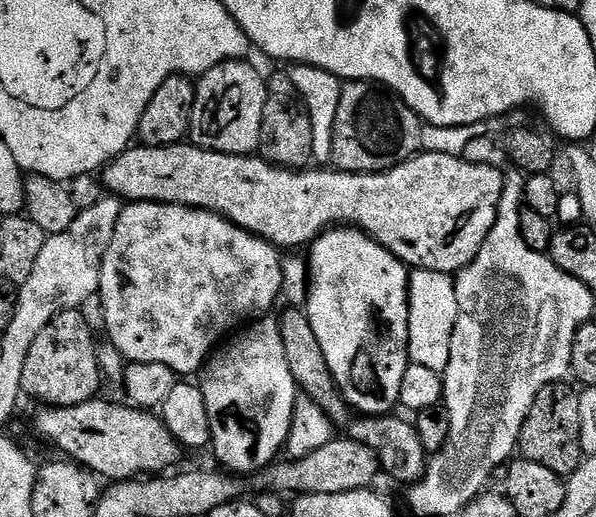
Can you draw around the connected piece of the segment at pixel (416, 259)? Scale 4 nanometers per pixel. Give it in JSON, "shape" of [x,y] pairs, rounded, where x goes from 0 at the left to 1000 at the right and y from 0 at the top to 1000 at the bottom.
{"shape":[[[305,277],[302,280],[282,280],[280,284],[253,284],[252,280],[225,279],[221,284],[210,288],[198,302],[190,306],[181,319],[174,321],[173,358],[185,375],[208,385],[211,391],[221,393],[227,389],[265,389],[275,397],[317,397],[324,404],[352,404],[356,412],[367,412],[371,418],[391,427],[403,443],[414,445],[416,451],[424,451],[431,458],[440,458],[445,466],[453,466],[455,472],[466,478],[477,474],[512,474],[532,464],[540,451],[560,439],[586,439],[597,437],[609,449],[617,451],[621,458],[638,466],[656,487],[661,489],[669,503],[680,507],[681,513],[695,522],[721,520],[723,524],[737,524],[738,528],[765,530],[768,524],[782,520],[797,501],[797,493],[810,478],[810,470],[817,462],[817,455],[824,447],[824,439],[834,424],[837,408],[837,393],[844,377],[844,362],[847,360],[849,337],[839,335],[834,329],[832,317],[824,319],[799,319],[797,315],[784,315],[779,302],[758,304],[757,300],[730,300],[728,296],[705,294],[700,302],[691,304],[688,311],[678,311],[674,319],[666,319],[659,327],[653,327],[646,335],[574,335],[559,323],[513,323],[508,327],[475,327],[468,319],[458,319],[446,311],[436,300],[388,300],[386,296],[364,296],[359,288],[339,284],[336,279],[317,280],[319,277]]]}

